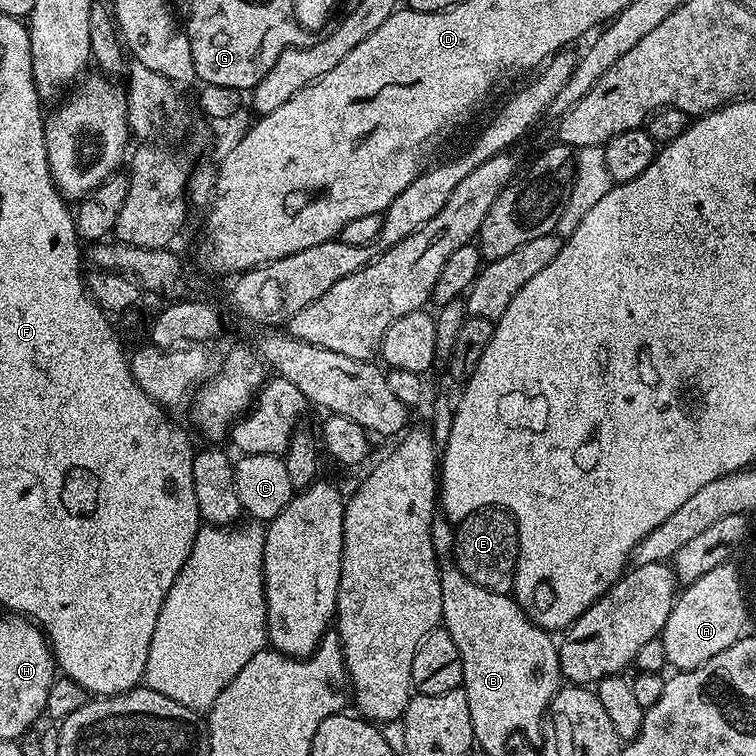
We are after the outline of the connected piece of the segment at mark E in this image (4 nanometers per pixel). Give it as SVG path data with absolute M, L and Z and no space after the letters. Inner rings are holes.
M485 508L459 521L457 528L460 529L456 532L454 563L460 567L462 574L466 574L470 582L486 590L511 593L512 583L516 577L518 551L516 521L512 519L512 516L502 508Z

